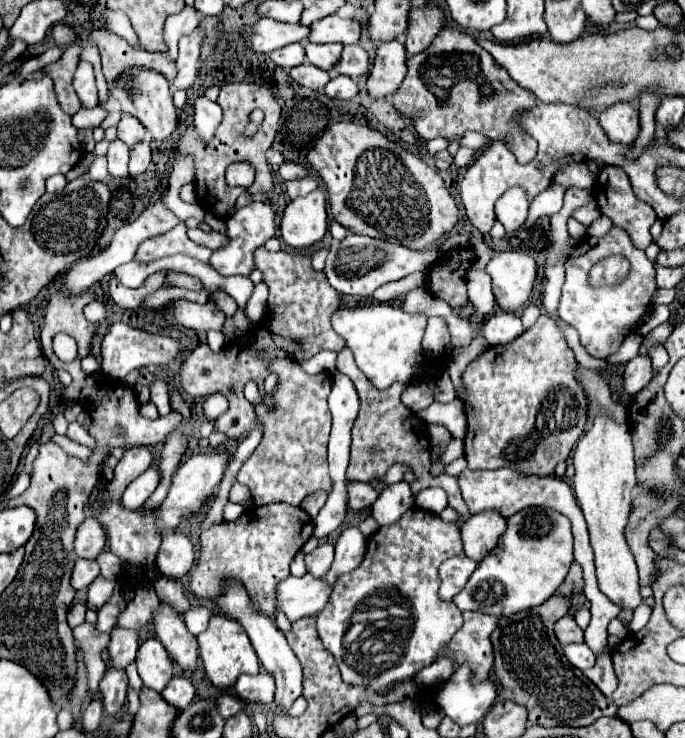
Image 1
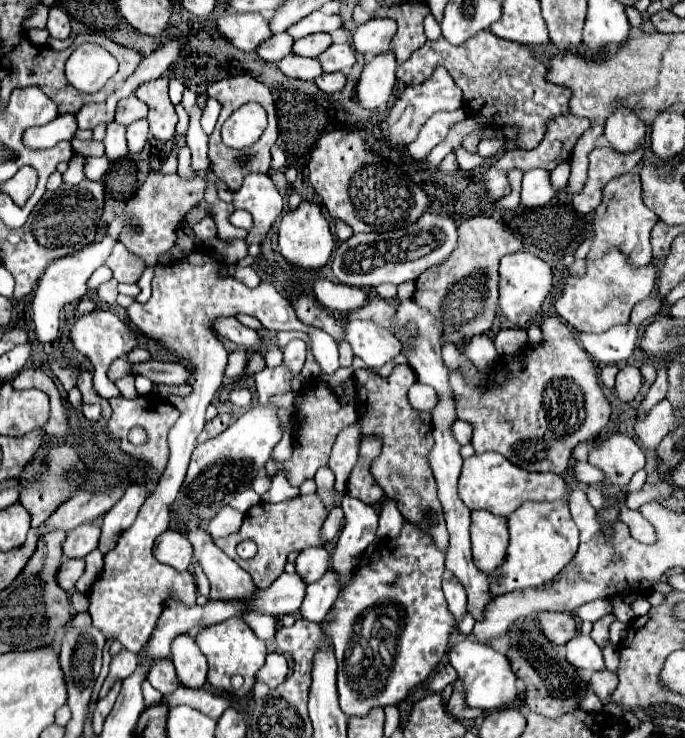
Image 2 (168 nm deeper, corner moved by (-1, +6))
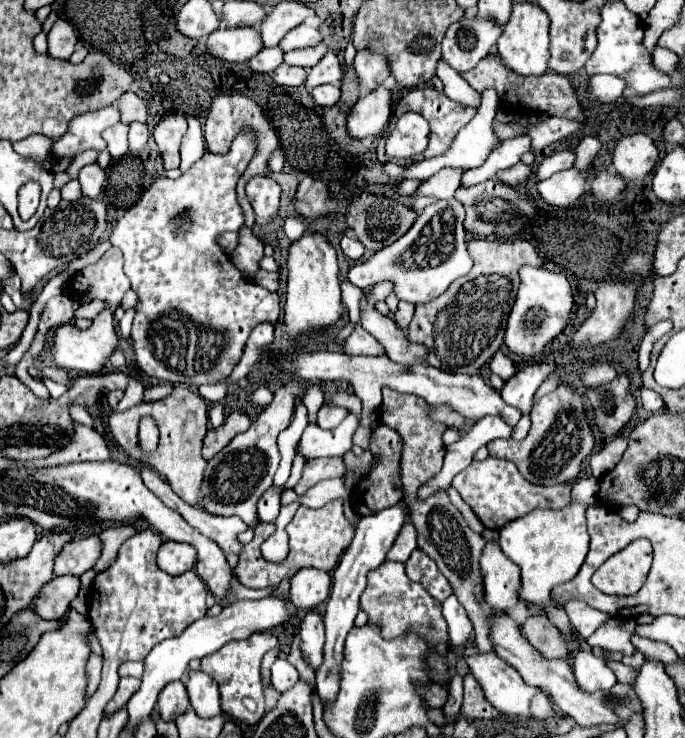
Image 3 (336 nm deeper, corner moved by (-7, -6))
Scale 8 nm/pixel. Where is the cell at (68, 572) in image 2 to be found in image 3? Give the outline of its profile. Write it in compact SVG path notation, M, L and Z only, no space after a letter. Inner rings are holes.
M55 576L33 598L33 608L43 620L63 620L71 600L79 594L77 576Z

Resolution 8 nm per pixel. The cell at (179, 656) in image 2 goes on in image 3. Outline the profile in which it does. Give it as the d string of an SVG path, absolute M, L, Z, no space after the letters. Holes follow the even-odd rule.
M201 670L189 672L187 692L189 692L191 708L197 712L197 716L211 718L211 716L221 714L219 688L217 688L215 680L211 680L211 676L207 676L205 672L201 672Z

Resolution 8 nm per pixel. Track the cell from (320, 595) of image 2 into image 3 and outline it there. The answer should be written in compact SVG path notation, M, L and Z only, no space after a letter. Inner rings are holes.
M309 610L303 618L301 630L299 630L299 650L303 660L309 664L309 668L313 668L317 672L319 664L323 662L323 644L325 644L325 636L323 636L323 618L317 610Z

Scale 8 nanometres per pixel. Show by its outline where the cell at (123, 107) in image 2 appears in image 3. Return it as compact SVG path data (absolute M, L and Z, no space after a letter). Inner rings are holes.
M129 90L123 96L119 96L117 104L119 104L119 112L121 112L121 122L131 124L133 120L139 120L139 122L147 120L147 108L139 94Z

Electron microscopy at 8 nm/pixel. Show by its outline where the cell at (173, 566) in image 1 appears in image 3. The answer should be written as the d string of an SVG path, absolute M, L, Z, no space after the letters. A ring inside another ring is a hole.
M165 540L157 552L157 566L171 576L183 574L195 566L195 548L191 544Z

